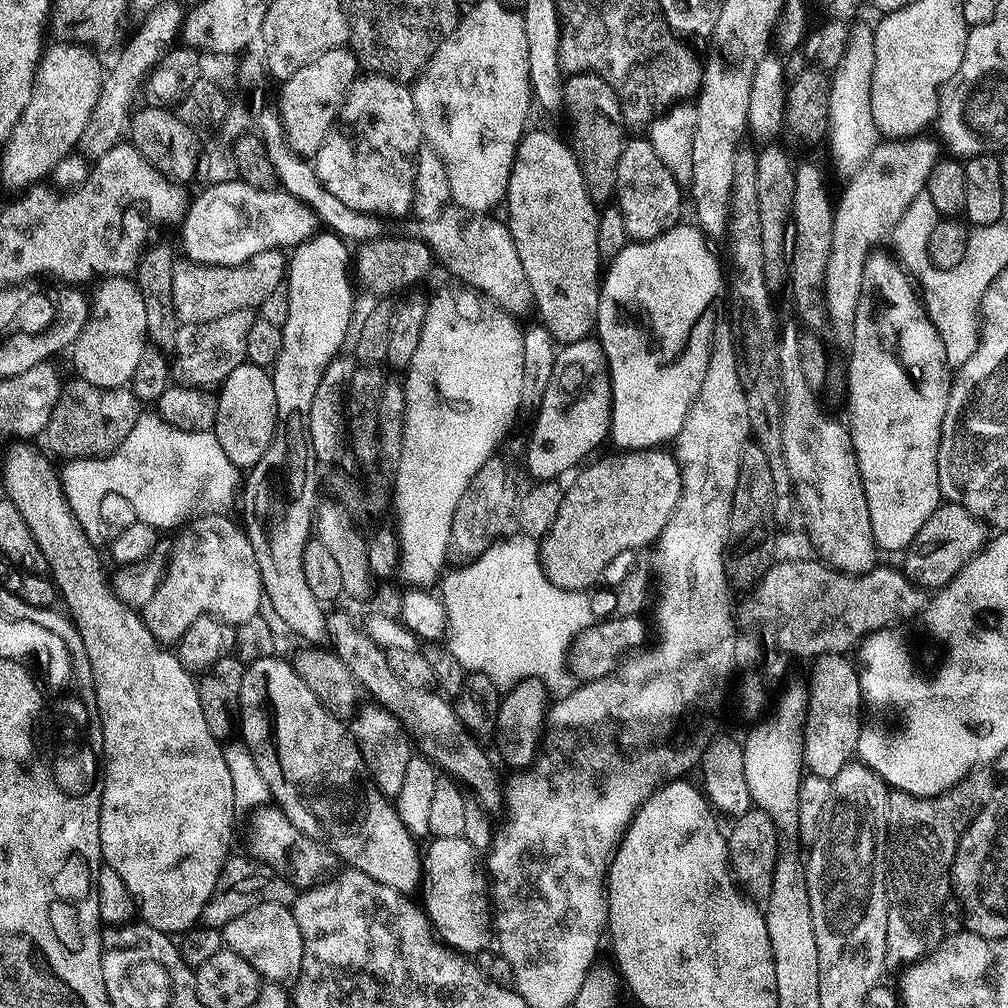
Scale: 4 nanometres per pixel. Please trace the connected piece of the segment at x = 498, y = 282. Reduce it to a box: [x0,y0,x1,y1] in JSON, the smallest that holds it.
[418,206,534,318]

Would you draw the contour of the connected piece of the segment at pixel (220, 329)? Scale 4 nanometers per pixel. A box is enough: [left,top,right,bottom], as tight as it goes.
[170,308,257,389]

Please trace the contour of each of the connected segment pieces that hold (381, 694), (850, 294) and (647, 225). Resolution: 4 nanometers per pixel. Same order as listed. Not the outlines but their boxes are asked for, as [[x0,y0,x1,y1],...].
[[328,613,496,792],[824,138,941,346],[614,139,682,241]]

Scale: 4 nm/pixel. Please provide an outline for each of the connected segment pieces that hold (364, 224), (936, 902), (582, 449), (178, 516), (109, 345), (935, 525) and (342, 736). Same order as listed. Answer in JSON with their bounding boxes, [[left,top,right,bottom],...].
[[264,138,385,245],[886,768,998,966],[528,338,612,481],[59,410,238,533],[70,275,149,388],[902,503,990,590],[238,658,422,893]]

